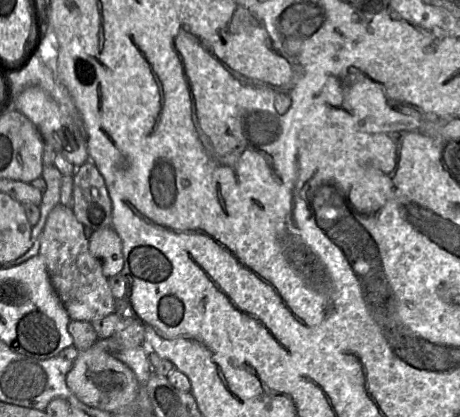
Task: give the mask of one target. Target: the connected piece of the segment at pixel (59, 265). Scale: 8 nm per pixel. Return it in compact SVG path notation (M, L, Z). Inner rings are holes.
M60 203L50 211L40 235L39 254L45 261L51 284L71 320L92 322L115 312L116 299L112 294L108 278L103 274L100 262L90 253L84 225L77 220L70 207Z

